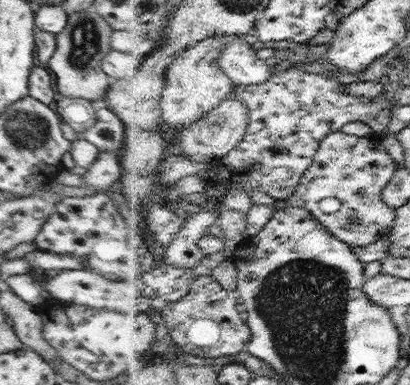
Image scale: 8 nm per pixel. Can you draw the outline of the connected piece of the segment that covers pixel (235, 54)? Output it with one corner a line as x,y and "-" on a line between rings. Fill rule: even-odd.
230,36
226,50
222,53
219,62
223,71
237,85
264,84
274,75
274,70
258,56
258,49
255,50
252,45
239,36

